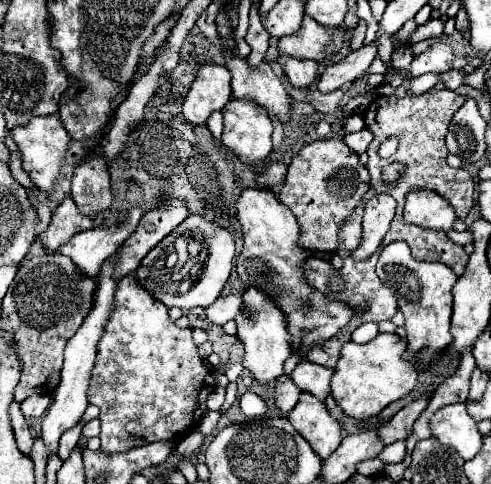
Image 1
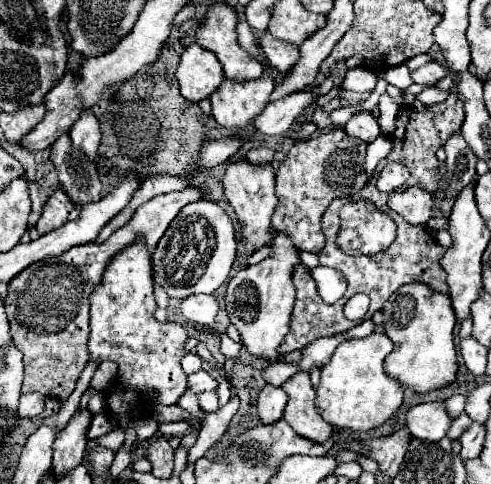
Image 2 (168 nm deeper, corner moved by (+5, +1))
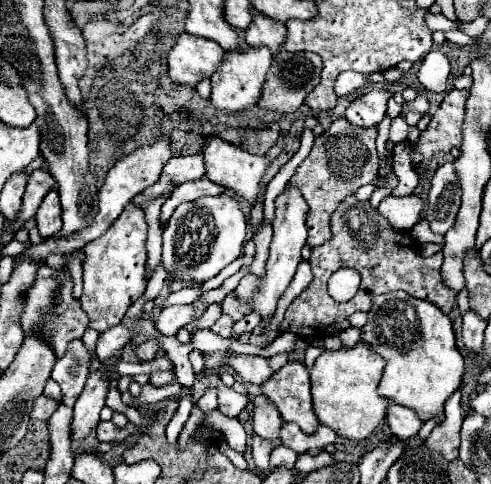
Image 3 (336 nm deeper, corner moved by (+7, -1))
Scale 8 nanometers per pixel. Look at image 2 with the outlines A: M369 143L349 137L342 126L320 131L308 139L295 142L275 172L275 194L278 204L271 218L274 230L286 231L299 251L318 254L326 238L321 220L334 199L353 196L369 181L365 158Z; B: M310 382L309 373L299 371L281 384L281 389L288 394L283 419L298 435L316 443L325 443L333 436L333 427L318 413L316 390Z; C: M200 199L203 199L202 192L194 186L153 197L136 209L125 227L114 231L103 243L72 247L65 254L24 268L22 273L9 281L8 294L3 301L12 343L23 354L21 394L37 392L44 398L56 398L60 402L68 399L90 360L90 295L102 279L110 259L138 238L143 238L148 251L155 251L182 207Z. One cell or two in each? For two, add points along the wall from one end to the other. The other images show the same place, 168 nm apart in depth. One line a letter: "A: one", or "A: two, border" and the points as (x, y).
A: one
B: one
C: one

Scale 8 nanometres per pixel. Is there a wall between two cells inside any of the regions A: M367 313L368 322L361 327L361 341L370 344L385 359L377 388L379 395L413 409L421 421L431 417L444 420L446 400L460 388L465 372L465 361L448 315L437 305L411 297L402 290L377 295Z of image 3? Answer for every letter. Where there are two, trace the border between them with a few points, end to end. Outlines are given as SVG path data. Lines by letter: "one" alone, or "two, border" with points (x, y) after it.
A: one

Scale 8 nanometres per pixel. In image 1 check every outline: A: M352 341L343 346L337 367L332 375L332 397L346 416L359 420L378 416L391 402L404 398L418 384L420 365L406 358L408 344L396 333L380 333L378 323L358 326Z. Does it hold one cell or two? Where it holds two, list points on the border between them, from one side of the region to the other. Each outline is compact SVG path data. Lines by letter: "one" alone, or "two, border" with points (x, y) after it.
A: two, border (380, 333), (368, 341), (352, 341)

